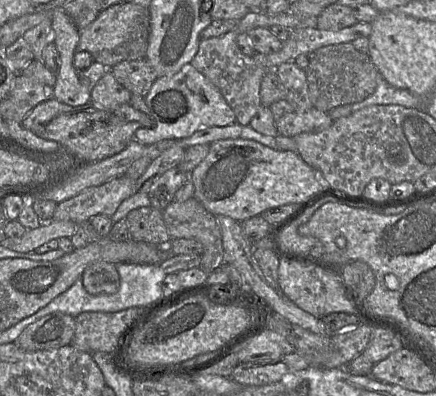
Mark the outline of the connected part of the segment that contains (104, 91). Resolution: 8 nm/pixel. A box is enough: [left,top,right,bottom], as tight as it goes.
[90,69,131,112]

